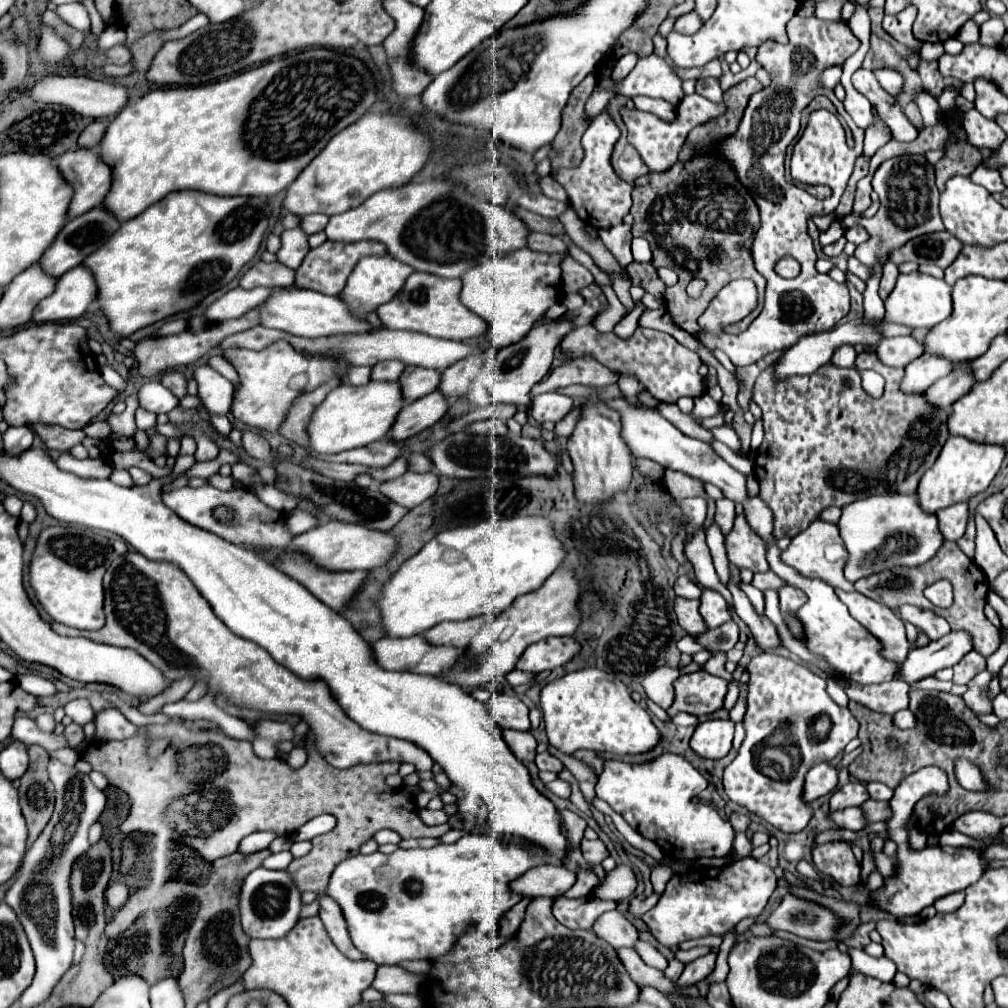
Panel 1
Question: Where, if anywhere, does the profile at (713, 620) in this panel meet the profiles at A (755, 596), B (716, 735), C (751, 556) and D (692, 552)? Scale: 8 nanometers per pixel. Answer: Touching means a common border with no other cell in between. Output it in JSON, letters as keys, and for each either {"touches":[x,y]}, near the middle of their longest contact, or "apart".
{"A":"apart","B":"apart","C":"apart","D":{"touches":[722,596]}}

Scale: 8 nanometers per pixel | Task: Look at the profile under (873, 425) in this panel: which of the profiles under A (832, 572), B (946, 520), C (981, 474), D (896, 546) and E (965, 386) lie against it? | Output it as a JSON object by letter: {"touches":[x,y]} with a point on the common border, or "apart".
{"A":{"touches":[805,528]},"B":"apart","C":{"touches":[933,464]},"D":{"touches":[879,494]},"E":{"touches":[934,404]}}

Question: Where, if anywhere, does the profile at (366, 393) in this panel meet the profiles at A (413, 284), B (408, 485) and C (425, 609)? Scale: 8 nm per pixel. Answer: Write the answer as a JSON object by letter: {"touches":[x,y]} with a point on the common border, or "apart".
{"A":"apart","B":"apart","C":"apart"}

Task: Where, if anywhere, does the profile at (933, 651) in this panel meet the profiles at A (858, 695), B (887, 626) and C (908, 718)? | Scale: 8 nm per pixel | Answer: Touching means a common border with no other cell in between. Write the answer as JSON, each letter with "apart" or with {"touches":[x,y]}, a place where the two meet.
{"A":{"touches":[904,681]},"B":{"touches":[903,662]},"C":"apart"}

